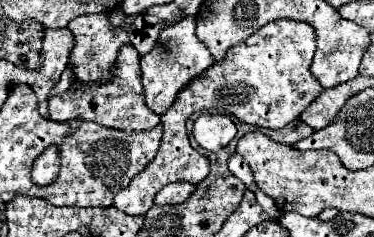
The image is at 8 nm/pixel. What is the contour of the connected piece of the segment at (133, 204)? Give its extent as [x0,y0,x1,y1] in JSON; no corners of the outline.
[113,20,321,216]

